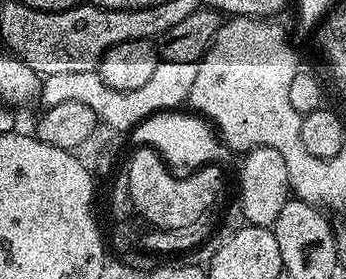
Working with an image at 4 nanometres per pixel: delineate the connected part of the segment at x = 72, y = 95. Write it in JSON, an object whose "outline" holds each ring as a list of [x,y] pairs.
{"outline":[[[162,60],[156,66],[152,78],[148,78],[147,84],[139,86],[136,90],[112,90],[110,86],[104,86],[104,82],[98,77],[97,71],[81,72],[80,74],[52,74],[42,81],[40,100],[46,106],[59,104],[60,102],[84,102],[84,106],[90,107],[105,127],[107,124],[108,127],[114,128],[110,130],[115,133],[126,134],[135,129],[142,121],[148,119],[149,116],[156,115],[158,112],[181,109],[189,101],[192,82],[196,82],[197,69],[197,64],[192,62],[168,62],[167,60]]]}

